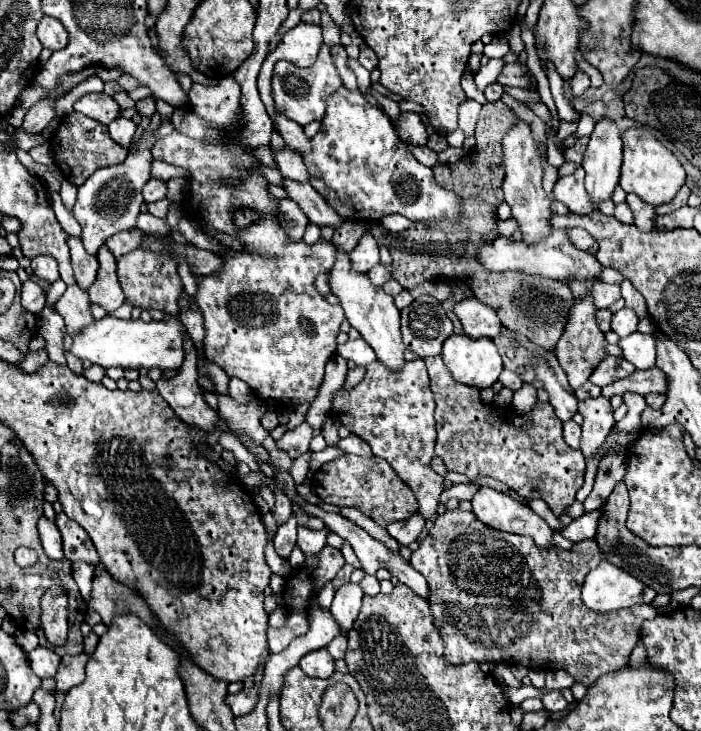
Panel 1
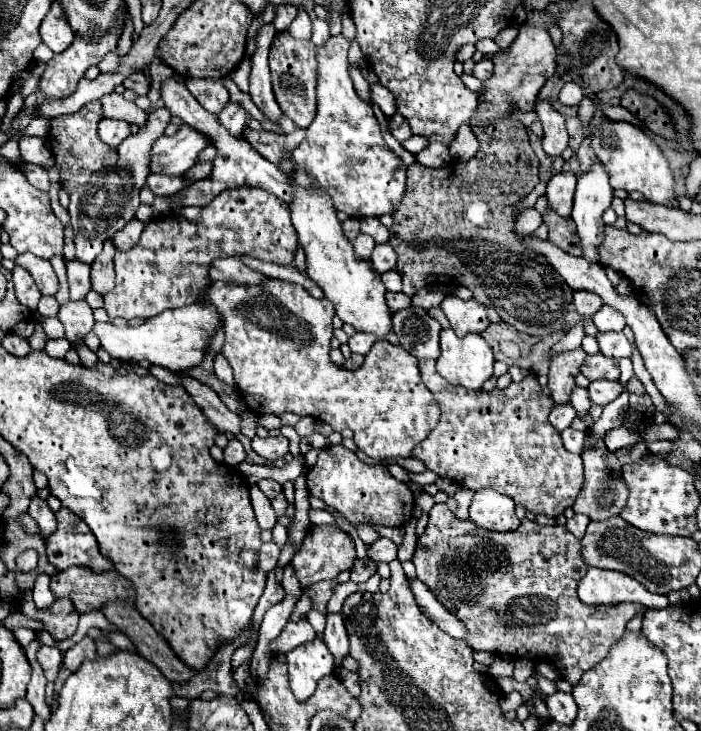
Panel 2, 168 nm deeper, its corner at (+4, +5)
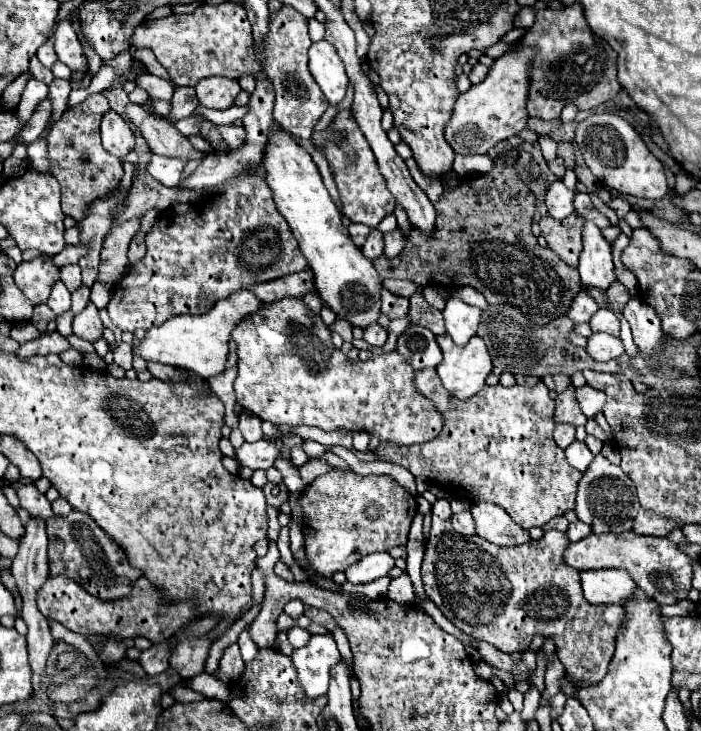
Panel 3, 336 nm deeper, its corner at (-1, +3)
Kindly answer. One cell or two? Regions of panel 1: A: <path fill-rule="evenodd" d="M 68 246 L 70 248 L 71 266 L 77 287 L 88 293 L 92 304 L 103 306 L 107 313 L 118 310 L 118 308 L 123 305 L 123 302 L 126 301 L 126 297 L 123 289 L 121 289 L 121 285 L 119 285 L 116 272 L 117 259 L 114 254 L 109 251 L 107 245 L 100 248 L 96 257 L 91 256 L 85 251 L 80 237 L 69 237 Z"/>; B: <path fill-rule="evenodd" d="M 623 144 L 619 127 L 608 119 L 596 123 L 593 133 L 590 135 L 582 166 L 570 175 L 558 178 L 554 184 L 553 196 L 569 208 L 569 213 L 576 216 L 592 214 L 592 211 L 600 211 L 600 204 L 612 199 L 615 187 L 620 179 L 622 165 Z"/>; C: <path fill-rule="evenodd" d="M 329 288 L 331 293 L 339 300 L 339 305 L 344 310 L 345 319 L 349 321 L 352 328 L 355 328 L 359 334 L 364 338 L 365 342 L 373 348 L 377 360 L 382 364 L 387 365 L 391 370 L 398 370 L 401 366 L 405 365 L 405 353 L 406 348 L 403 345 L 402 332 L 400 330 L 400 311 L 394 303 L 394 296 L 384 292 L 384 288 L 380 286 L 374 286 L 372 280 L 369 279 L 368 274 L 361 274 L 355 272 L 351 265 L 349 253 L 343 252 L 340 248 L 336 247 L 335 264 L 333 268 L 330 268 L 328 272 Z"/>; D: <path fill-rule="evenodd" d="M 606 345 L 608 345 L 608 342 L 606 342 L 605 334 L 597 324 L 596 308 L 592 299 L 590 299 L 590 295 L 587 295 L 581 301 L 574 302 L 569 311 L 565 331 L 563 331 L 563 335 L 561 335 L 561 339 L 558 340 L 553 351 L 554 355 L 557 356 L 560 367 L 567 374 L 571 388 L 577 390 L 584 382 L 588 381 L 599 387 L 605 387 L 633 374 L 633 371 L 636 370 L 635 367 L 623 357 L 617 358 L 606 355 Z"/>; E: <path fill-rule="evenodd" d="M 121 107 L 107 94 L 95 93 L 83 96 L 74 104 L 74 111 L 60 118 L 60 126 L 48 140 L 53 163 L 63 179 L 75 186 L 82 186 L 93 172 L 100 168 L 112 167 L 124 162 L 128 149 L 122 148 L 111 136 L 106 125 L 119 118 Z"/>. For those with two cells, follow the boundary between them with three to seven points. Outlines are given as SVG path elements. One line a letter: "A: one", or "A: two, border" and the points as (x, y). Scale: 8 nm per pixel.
A: two, border (96, 257), (98, 268), (95, 279), (87, 291)
B: two, border (582, 166), (584, 171), (583, 187), (589, 198), (592, 210)
C: one
D: two, border (606, 355), (592, 370), (588, 378), (589, 380)
E: two, border (74, 111), (80, 111), (92, 119), (96, 119), (104, 126)

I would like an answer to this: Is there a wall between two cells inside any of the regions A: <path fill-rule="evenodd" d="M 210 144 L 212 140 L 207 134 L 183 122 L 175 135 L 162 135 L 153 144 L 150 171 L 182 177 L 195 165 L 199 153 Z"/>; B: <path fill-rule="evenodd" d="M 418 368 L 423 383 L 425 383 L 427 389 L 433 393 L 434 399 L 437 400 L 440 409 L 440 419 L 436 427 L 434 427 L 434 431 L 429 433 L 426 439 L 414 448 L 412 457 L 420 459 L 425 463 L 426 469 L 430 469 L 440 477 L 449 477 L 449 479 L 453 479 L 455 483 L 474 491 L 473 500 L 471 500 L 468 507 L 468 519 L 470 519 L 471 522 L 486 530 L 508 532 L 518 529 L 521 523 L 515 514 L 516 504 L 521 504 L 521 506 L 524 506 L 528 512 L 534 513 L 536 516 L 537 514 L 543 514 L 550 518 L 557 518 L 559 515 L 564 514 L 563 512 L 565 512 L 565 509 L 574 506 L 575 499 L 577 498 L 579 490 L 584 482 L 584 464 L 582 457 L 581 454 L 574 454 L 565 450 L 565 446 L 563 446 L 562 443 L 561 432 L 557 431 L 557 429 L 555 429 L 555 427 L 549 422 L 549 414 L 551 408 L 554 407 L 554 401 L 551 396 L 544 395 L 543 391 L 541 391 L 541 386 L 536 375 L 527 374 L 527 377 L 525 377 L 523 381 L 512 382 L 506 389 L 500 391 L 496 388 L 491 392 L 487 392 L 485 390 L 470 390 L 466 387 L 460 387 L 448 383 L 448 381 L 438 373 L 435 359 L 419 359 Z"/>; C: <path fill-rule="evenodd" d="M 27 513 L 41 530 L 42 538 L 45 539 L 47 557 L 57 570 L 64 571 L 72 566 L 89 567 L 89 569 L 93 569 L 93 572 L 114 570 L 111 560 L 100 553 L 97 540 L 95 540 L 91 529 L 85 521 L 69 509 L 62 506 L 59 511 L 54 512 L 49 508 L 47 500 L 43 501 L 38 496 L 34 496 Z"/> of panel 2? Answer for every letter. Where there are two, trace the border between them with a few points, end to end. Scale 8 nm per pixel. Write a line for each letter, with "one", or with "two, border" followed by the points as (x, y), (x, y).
A: one
B: two, border (474, 491), (483, 487), (490, 487), (502, 494), (506, 494), (515, 504)
C: two, border (55, 512), (55, 528), (45, 539)

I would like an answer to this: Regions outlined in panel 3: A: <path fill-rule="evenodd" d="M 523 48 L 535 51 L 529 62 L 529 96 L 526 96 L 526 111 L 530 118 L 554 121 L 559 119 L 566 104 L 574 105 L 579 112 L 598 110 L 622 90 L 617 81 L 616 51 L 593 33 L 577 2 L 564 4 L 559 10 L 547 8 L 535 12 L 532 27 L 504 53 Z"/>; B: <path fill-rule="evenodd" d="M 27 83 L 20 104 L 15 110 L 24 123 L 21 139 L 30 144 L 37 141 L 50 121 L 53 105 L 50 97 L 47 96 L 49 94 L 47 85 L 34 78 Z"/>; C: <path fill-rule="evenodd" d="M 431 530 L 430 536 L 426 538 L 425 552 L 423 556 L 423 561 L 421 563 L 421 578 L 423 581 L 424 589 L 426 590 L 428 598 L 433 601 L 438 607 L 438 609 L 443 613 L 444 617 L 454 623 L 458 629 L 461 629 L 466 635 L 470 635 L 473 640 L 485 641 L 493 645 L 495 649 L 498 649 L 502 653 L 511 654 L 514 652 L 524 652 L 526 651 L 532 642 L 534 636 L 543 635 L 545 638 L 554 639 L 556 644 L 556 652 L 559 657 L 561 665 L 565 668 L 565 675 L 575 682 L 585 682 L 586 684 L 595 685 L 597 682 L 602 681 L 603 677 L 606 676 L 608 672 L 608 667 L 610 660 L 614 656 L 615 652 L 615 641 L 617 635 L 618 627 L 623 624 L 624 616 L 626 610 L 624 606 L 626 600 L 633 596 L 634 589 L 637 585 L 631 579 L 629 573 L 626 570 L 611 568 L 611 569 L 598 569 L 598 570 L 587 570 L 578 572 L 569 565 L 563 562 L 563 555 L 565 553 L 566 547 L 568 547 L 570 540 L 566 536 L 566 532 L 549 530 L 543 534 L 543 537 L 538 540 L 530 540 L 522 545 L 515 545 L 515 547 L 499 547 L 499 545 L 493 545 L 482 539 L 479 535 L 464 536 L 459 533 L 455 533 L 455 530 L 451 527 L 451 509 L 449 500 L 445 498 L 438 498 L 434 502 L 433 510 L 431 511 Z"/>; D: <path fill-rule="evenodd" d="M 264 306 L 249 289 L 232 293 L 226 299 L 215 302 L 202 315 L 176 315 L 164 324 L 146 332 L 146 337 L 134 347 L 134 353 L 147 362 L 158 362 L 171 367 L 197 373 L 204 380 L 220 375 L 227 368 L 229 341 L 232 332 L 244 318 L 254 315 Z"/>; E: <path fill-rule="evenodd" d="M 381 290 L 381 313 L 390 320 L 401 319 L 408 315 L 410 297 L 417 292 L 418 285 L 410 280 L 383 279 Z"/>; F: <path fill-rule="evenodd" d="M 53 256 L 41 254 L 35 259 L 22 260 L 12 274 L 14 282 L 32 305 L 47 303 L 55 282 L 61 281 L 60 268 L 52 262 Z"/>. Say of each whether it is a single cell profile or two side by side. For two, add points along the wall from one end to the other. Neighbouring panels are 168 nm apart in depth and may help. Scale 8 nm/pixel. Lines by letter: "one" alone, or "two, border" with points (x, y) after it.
A: one
B: two, border (47, 96), (35, 107), (30, 118), (24, 123)
C: two, border (580, 572), (579, 581), (582, 593), (590, 603), (622, 605)
D: one
E: two, border (383, 288), (385, 287), (391, 292), (399, 296), (405, 296), (408, 299)
F: one

